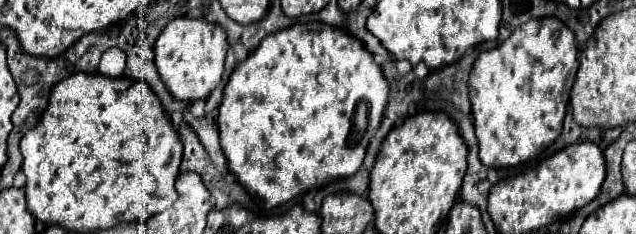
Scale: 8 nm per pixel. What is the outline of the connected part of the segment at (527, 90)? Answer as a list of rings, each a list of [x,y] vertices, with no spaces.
[[[555,17],[533,19],[531,23],[517,27],[499,47],[479,53],[469,77],[469,99],[479,141],[479,157],[487,167],[513,167],[529,161],[559,137],[577,67],[575,35]]]

